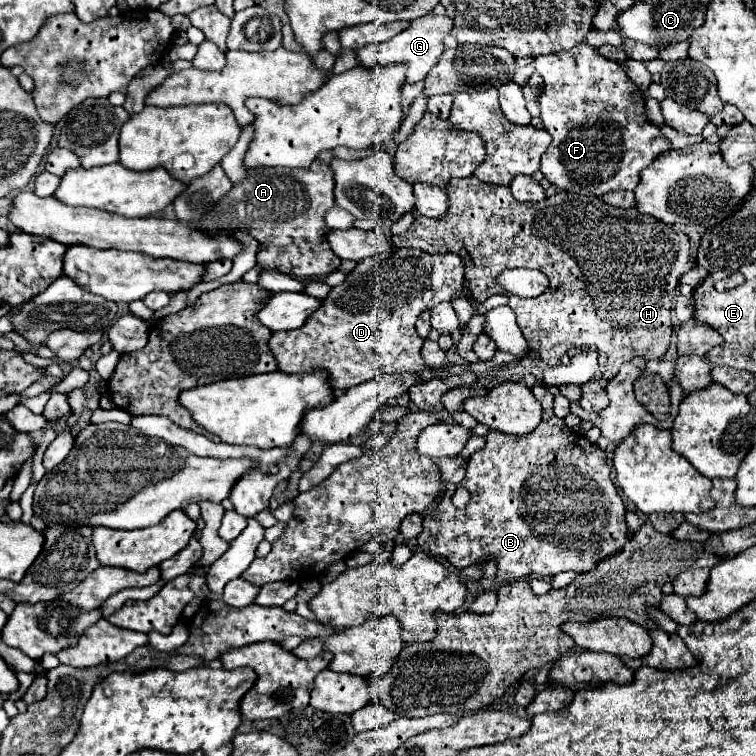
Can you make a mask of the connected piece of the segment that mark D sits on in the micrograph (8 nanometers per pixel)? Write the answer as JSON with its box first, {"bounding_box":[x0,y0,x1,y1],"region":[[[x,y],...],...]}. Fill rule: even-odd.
{"bounding_box":[270,250,466,388],"region":[[[392,250],[388,254],[378,254],[374,258],[368,258],[368,260],[362,260],[356,264],[356,268],[348,274],[348,280],[336,288],[332,288],[332,292],[328,294],[328,298],[322,302],[322,308],[318,312],[314,312],[314,316],[310,316],[310,320],[298,328],[298,330],[290,330],[290,332],[274,332],[272,338],[270,338],[270,348],[278,360],[278,370],[282,372],[288,372],[288,374],[302,374],[302,372],[314,372],[316,368],[324,368],[330,376],[330,384],[332,388],[352,388],[356,384],[362,384],[364,380],[370,380],[378,374],[384,374],[384,372],[424,372],[428,370],[424,358],[420,356],[420,348],[422,348],[422,338],[416,334],[416,320],[418,316],[424,312],[424,310],[430,310],[434,304],[440,304],[440,302],[446,302],[446,300],[454,300],[458,296],[466,296],[464,288],[462,288],[462,274],[464,274],[464,264],[460,260],[458,254],[452,254],[452,252],[446,252],[446,254],[426,254],[426,252],[420,252],[420,250]]]}

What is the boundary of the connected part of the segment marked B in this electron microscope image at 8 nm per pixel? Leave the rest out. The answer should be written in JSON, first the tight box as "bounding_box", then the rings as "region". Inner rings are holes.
{"bounding_box":[416,384,630,582],"region":[[[536,384],[532,392],[544,408],[544,418],[538,428],[532,434],[516,438],[490,432],[486,436],[486,448],[470,456],[466,476],[460,482],[470,492],[468,504],[464,508],[456,508],[452,504],[456,486],[446,484],[446,492],[436,506],[436,512],[432,510],[424,516],[424,530],[416,538],[418,546],[432,556],[438,554],[446,558],[458,570],[476,564],[482,556],[486,556],[488,560],[498,560],[500,582],[512,582],[530,574],[554,576],[566,570],[584,574],[594,570],[600,560],[620,552],[630,540],[624,520],[626,508],[610,478],[606,452],[592,444],[586,436],[570,430],[564,420],[552,412],[554,394],[544,384]]]}

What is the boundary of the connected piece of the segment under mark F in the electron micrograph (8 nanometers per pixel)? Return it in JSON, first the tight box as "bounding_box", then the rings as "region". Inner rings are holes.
{"bounding_box":[534,44,672,198],"region":[[[578,44],[572,50],[538,56],[534,60],[534,68],[544,78],[544,88],[540,94],[540,120],[544,122],[546,132],[552,136],[552,144],[542,154],[540,170],[544,172],[544,178],[550,180],[550,184],[556,188],[596,198],[602,198],[614,190],[634,190],[640,182],[640,172],[652,164],[656,156],[672,150],[670,140],[648,122],[644,112],[644,98],[638,94],[638,86],[628,80],[624,68],[618,62],[600,56],[592,46]]]}

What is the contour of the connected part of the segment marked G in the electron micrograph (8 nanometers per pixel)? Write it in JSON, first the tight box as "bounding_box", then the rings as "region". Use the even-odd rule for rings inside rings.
{"bounding_box":[358,14,454,82],"region":[[[428,14],[422,18],[416,18],[410,22],[410,26],[400,32],[398,36],[380,42],[380,44],[370,44],[364,46],[362,50],[358,50],[358,58],[360,64],[366,68],[380,68],[380,66],[394,66],[394,64],[406,64],[406,72],[408,72],[408,82],[418,82],[422,80],[430,68],[438,62],[440,54],[444,52],[444,36],[452,30],[454,20],[448,16],[436,16],[436,14]]]}

